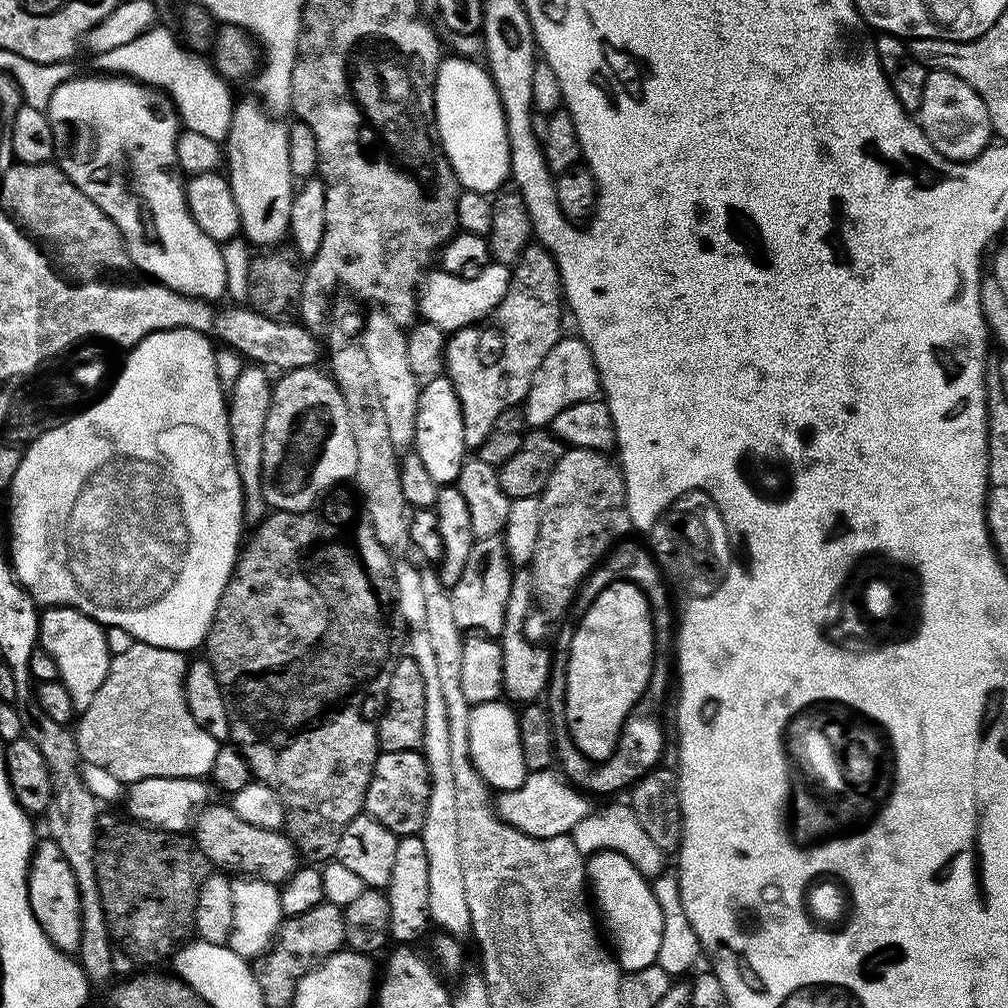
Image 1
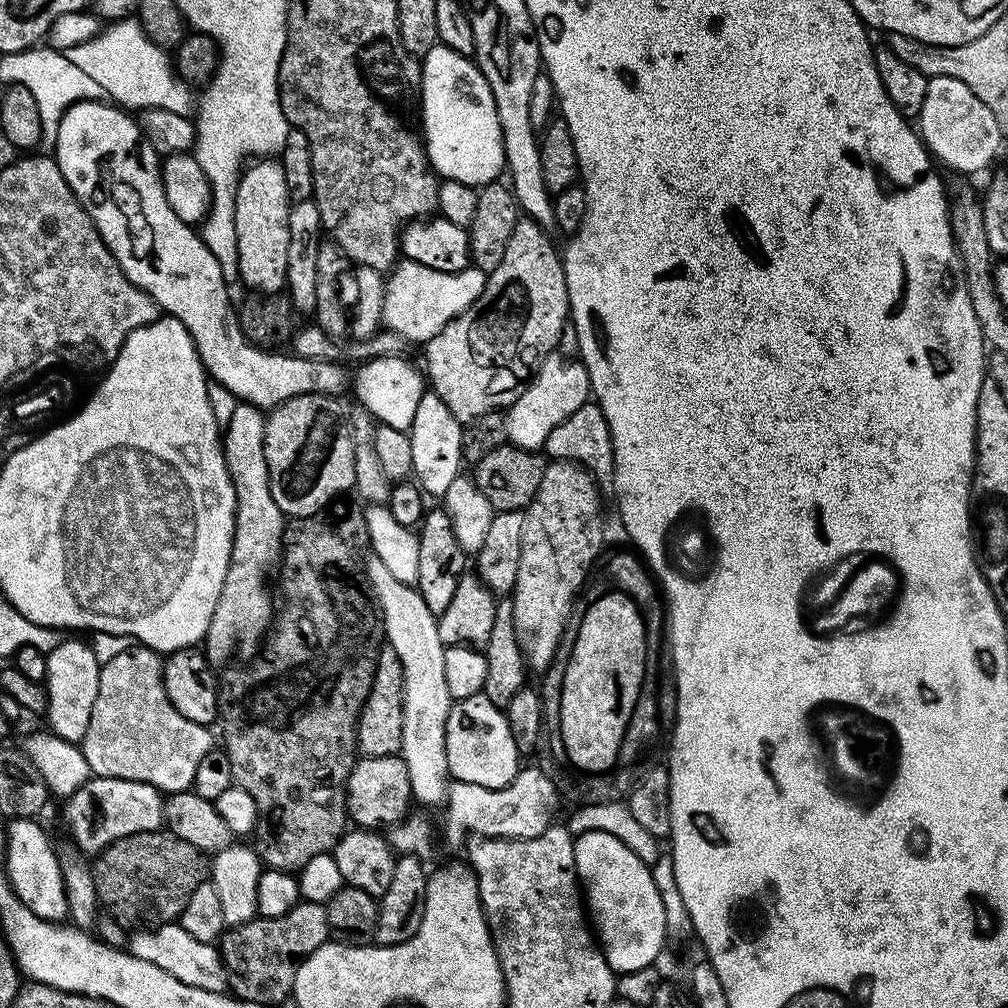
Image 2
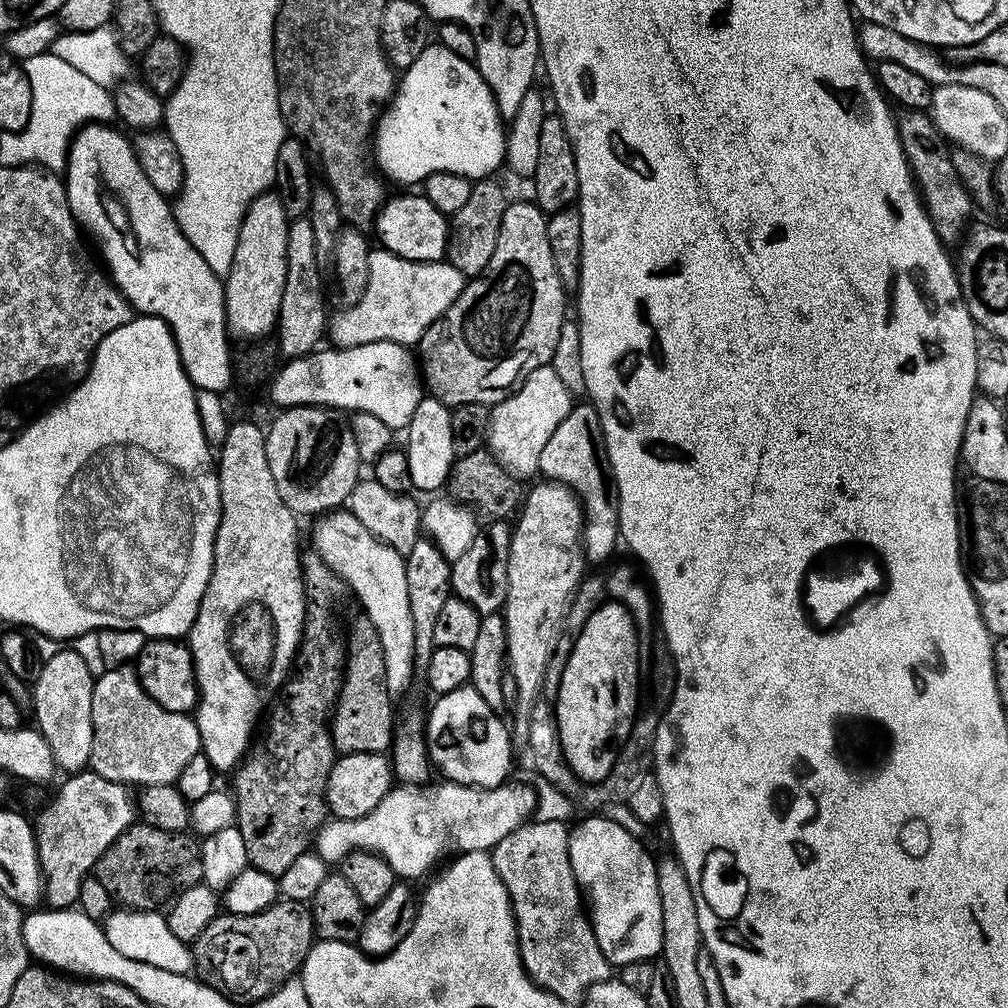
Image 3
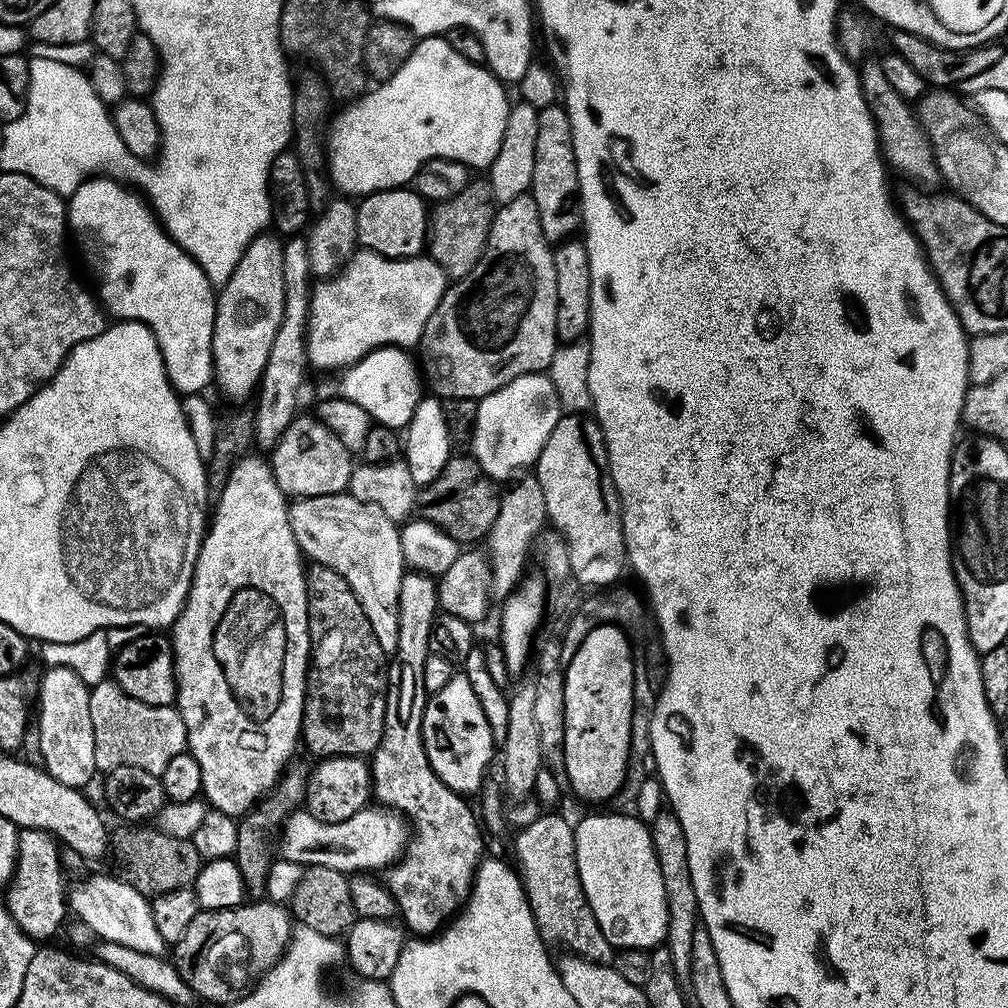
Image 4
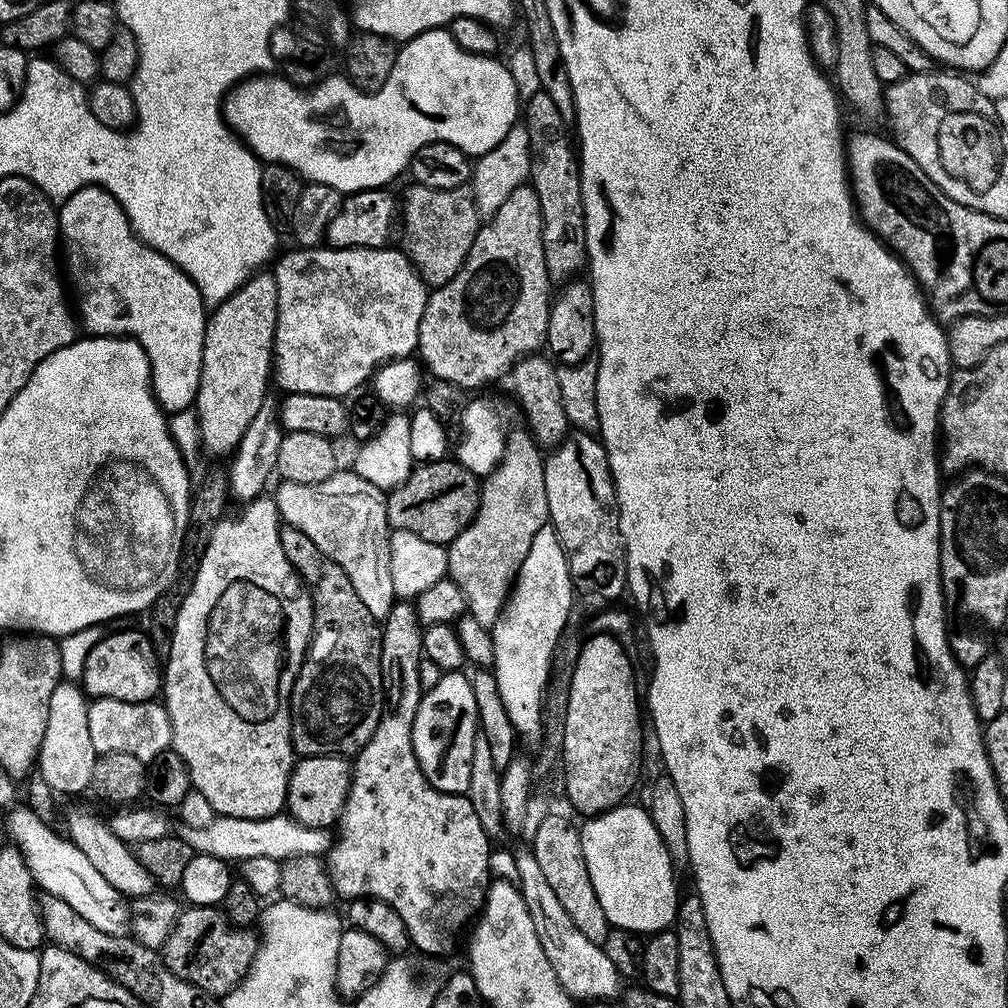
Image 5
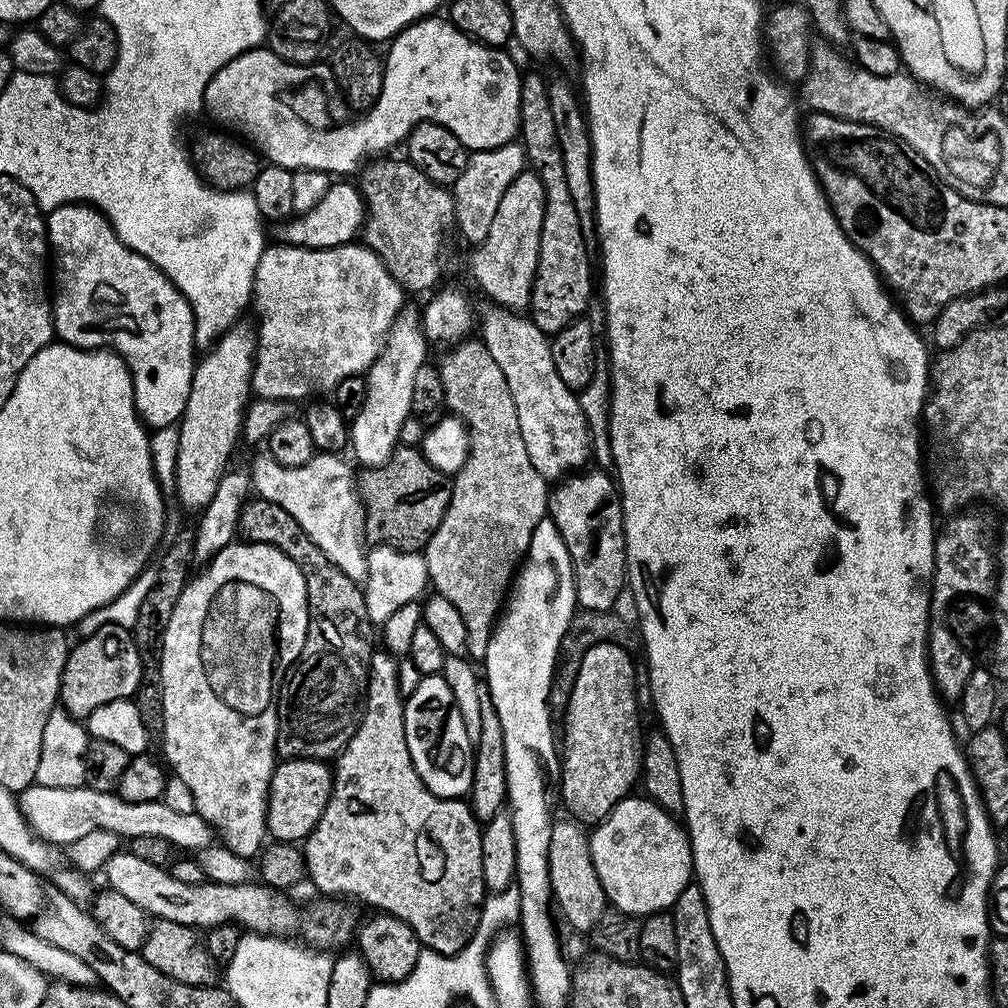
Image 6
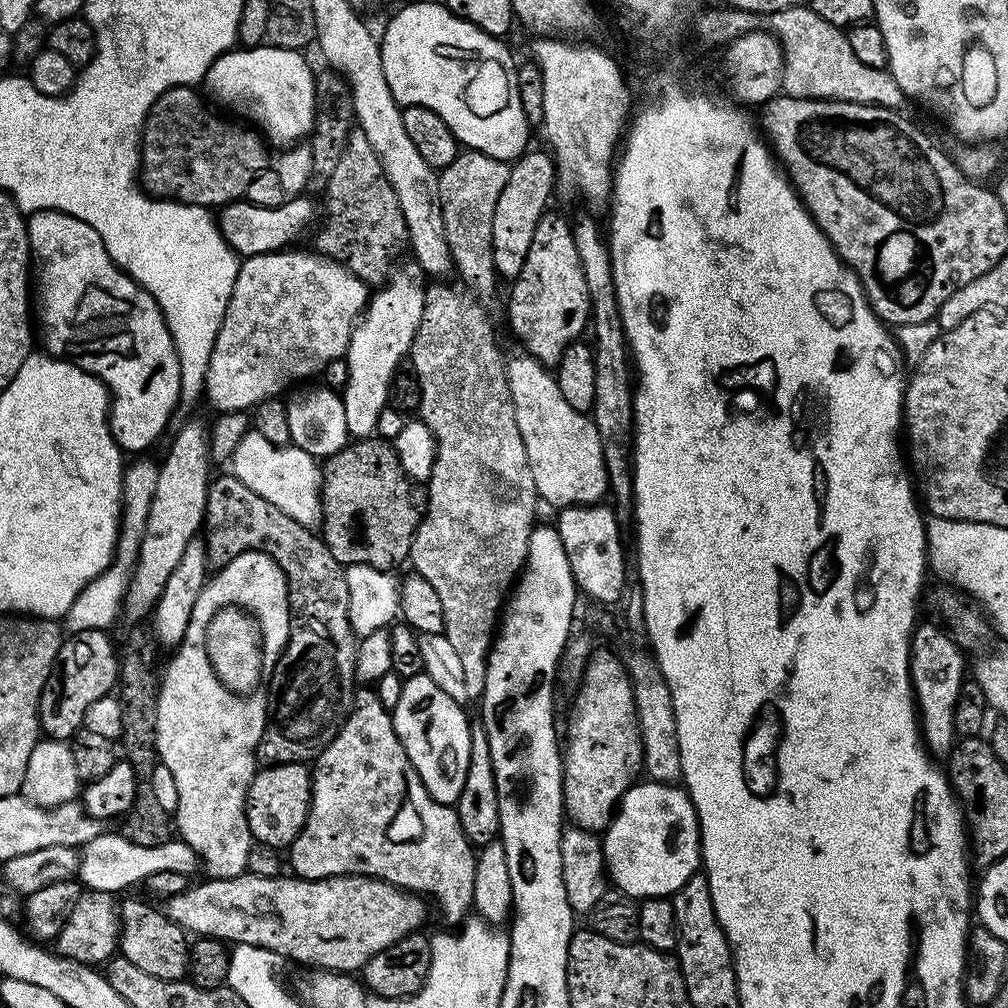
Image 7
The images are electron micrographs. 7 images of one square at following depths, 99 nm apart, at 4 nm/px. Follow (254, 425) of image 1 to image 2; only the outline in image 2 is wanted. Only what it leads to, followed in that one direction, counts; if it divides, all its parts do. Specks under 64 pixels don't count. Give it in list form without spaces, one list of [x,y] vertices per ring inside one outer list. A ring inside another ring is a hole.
[[[240,402],[222,432],[224,461],[236,495],[236,525],[226,582],[222,586],[222,594],[218,594],[214,618],[210,618],[208,633],[202,641],[204,654],[214,666],[227,665],[235,652],[259,649],[274,619],[268,575],[271,572],[273,575],[280,563],[286,517],[278,502],[274,502],[274,494],[270,494],[270,474],[266,470],[264,453],[265,419],[261,409]]]

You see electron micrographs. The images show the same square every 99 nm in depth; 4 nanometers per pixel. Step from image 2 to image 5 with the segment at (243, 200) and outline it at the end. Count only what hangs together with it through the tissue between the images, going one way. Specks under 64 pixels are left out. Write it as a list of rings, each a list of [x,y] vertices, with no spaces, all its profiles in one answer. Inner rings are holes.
[[[268,270],[248,277],[238,291],[207,313],[202,346],[202,370],[194,401],[200,446],[209,457],[236,451],[246,426],[254,422],[258,406],[269,395],[270,373],[274,368],[278,282]]]

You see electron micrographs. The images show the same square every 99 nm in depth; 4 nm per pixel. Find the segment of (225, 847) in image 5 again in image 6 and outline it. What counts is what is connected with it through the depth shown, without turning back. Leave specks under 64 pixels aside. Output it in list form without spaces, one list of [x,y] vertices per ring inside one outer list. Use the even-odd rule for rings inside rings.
[[[33,786],[27,789],[24,798],[22,811],[29,825],[34,826],[35,831],[44,838],[72,836],[73,841],[78,841],[91,836],[93,832],[103,830],[105,832],[119,832],[124,838],[157,836],[177,849],[204,850],[210,844],[208,841],[209,829],[195,811],[190,814],[178,814],[178,810],[170,810],[170,806],[166,806],[160,800],[131,804],[125,800],[113,798],[107,792],[96,792],[87,786],[82,788]],[[112,798],[113,800],[111,800]],[[64,812],[68,812],[68,816]]]

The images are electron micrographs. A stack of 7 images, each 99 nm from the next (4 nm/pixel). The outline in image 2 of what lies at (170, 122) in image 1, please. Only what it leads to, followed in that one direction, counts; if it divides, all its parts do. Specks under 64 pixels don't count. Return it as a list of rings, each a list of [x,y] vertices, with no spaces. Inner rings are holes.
[[[81,98],[77,104],[72,104],[64,111],[64,116],[60,120],[58,126],[58,134],[56,135],[56,146],[54,149],[54,159],[56,164],[62,170],[62,174],[66,178],[66,182],[70,186],[70,190],[78,198],[78,202],[86,210],[86,214],[94,222],[94,226],[98,230],[98,234],[102,238],[102,242],[110,250],[110,254],[114,254],[114,258],[118,262],[118,266],[122,266],[122,270],[126,274],[126,278],[130,278],[130,282],[134,286],[138,286],[146,294],[150,294],[150,298],[158,305],[161,313],[173,316],[178,322],[182,322],[182,326],[186,326],[186,330],[190,334],[190,338],[194,342],[194,346],[198,350],[198,358],[204,364],[205,373],[215,383],[226,386],[233,394],[236,395],[237,401],[253,404],[254,407],[261,410],[271,410],[279,406],[282,402],[286,402],[295,396],[302,394],[322,394],[330,396],[339,393],[339,388],[344,384],[344,372],[339,367],[339,363],[331,360],[315,360],[314,358],[302,357],[295,354],[283,356],[284,352],[264,351],[253,347],[250,341],[243,336],[242,326],[239,325],[237,309],[228,301],[229,281],[224,279],[222,274],[222,266],[218,266],[218,258],[214,258],[214,254],[210,254],[210,250],[206,246],[206,242],[201,238],[199,231],[193,225],[182,222],[182,218],[178,218],[178,214],[174,214],[174,210],[170,210],[170,202],[166,202],[166,190],[162,186],[162,178],[160,177],[160,169],[162,167],[161,157],[158,155],[154,145],[144,136],[144,132],[140,129],[139,123],[135,119],[132,120],[125,109],[117,106],[112,102],[101,102],[96,98]]]

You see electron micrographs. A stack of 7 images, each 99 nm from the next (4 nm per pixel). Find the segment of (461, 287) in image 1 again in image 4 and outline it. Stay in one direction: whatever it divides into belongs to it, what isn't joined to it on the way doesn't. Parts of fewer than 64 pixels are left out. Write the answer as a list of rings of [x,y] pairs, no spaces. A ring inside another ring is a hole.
[[[357,250],[344,267],[336,273],[321,279],[312,289],[308,307],[308,362],[313,369],[325,368],[332,372],[349,368],[375,348],[395,346],[405,350],[419,345],[428,327],[430,314],[438,306],[449,286],[444,271],[432,261],[431,256],[421,254],[405,260],[386,258],[377,252]]]

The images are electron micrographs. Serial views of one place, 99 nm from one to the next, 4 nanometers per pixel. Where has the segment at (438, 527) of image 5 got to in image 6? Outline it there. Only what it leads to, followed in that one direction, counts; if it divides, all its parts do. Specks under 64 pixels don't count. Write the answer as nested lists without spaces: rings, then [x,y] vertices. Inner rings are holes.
[[[397,447],[386,463],[364,470],[361,476],[359,473],[365,537],[371,543],[373,540],[376,544],[393,544],[396,550],[416,550],[427,544],[446,514],[449,489],[445,484],[445,473],[433,468],[415,447]]]

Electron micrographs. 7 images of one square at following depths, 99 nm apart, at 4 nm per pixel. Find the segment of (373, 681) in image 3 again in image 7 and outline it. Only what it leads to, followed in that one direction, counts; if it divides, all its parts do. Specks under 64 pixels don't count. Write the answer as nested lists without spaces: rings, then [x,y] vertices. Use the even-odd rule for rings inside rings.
[[[231,474],[220,476],[217,480],[215,477],[215,479],[209,483],[206,510],[204,511],[204,523],[202,525],[202,539],[208,551],[209,565],[223,566],[231,562],[234,558],[238,558],[238,554],[242,554],[243,552],[264,552],[284,571],[284,577],[288,583],[289,609],[297,621],[308,621],[306,621],[301,628],[300,625],[293,627],[292,633],[288,636],[288,645],[284,647],[284,652],[280,655],[280,661],[276,663],[276,668],[272,672],[272,681],[268,684],[268,725],[264,728],[264,733],[260,739],[260,746],[256,749],[256,758],[257,761],[264,766],[271,766],[273,764],[302,764],[315,761],[320,751],[338,734],[338,730],[344,724],[348,713],[352,711],[354,693],[358,688],[358,681],[356,679],[358,637],[356,633],[352,631],[350,618],[348,617],[350,590],[346,586],[345,565],[338,563],[334,558],[334,554],[330,554],[327,544],[324,543],[323,539],[321,539],[313,529],[304,528],[298,522],[294,522],[294,518],[290,518],[290,514],[282,514],[282,510],[278,510],[278,506],[274,506],[274,502],[266,502],[266,498],[262,498],[262,494],[254,494],[254,490],[250,490],[250,486],[246,486],[238,477]]]

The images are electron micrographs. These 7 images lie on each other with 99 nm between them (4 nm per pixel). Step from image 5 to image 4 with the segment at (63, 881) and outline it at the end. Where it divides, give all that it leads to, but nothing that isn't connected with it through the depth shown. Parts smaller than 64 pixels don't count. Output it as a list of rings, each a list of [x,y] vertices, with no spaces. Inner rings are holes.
[[[112,876],[71,885],[70,908],[73,913],[76,911],[75,919],[83,924],[93,937],[100,936],[101,941],[118,942],[118,946],[130,946],[130,950],[140,950],[142,954],[164,956],[166,945],[162,934],[158,934],[149,897],[134,890],[134,886],[124,880]]]

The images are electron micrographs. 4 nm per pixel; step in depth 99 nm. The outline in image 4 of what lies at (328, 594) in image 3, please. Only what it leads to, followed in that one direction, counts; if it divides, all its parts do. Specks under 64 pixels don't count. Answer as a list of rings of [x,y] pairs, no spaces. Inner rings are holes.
[[[295,764],[284,769],[276,787],[256,807],[251,808],[238,824],[238,842],[234,859],[238,870],[242,870],[247,899],[252,902],[267,897],[268,871],[274,859],[274,844],[268,839],[271,836],[273,839],[274,834],[279,833],[284,821],[304,803],[309,769]]]

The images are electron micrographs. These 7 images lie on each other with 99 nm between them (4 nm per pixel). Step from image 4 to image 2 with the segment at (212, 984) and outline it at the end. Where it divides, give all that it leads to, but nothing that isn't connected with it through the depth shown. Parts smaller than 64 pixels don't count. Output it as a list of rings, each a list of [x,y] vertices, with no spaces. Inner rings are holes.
[[[301,902],[285,916],[253,918],[245,924],[229,927],[218,941],[218,951],[228,971],[231,995],[262,1006],[282,1003],[293,995],[298,966],[329,940],[328,910],[323,904]]]

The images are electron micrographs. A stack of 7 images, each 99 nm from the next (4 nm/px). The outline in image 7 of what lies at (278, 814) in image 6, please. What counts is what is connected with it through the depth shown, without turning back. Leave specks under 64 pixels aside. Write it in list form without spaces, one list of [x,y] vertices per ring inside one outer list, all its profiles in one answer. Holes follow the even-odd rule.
[[[307,763],[273,764],[257,771],[248,791],[246,818],[253,841],[277,850],[291,849],[298,838],[312,801],[312,774]]]

